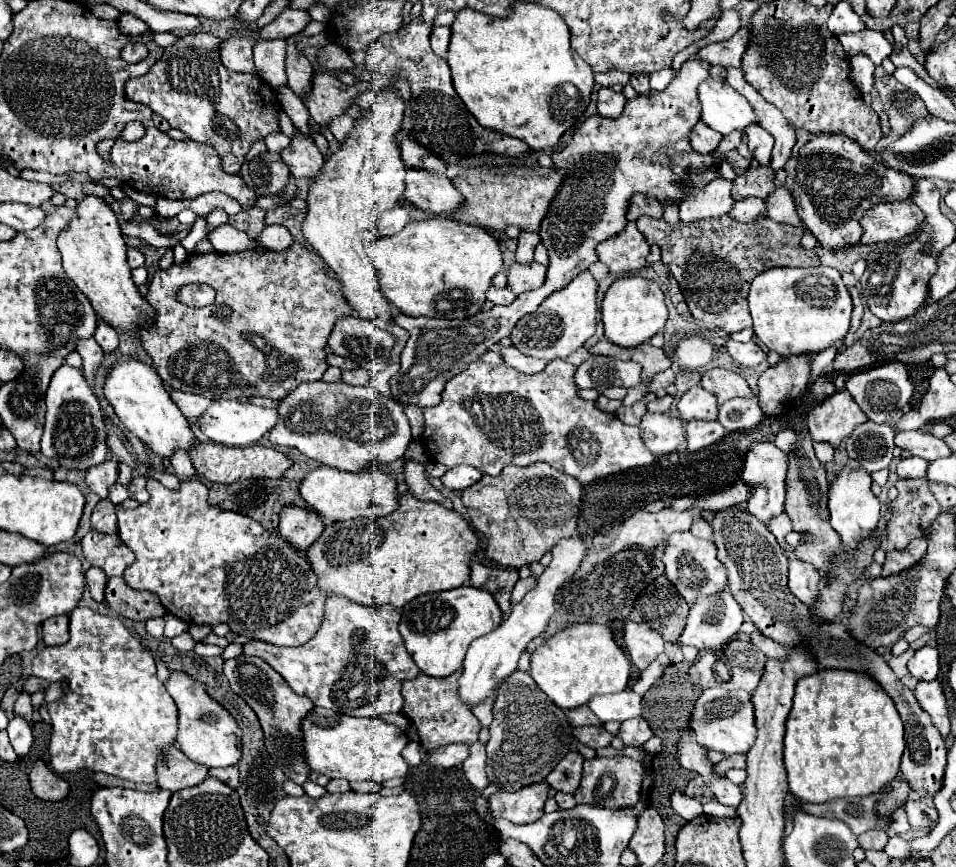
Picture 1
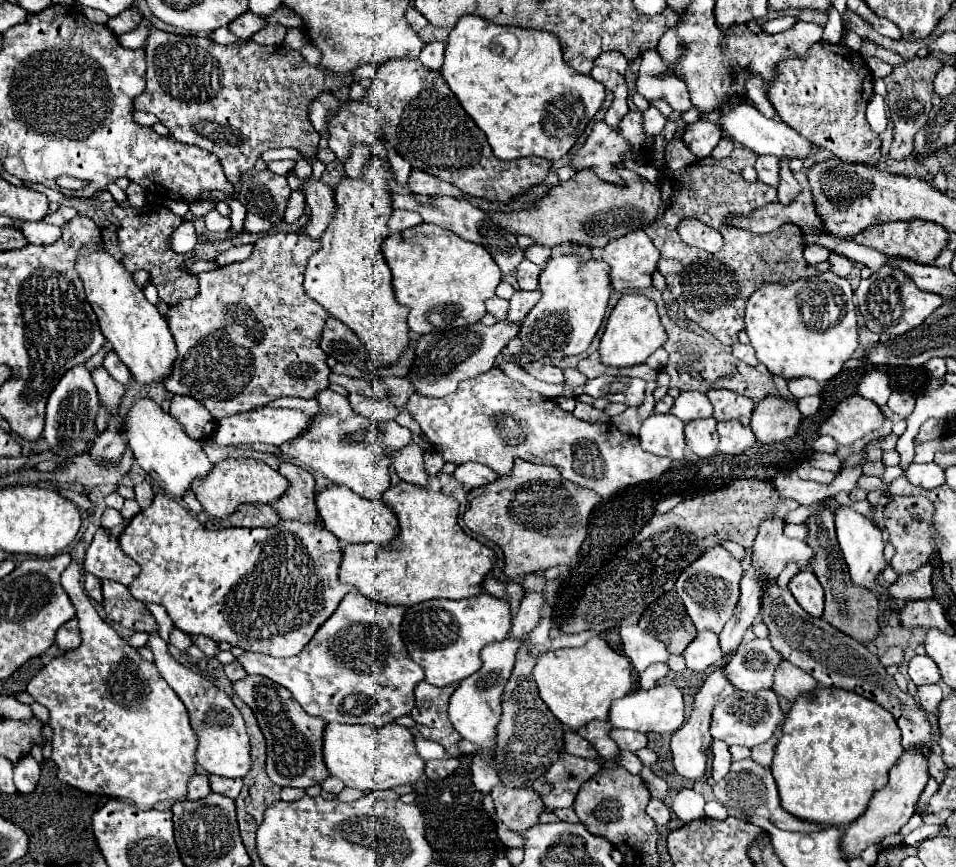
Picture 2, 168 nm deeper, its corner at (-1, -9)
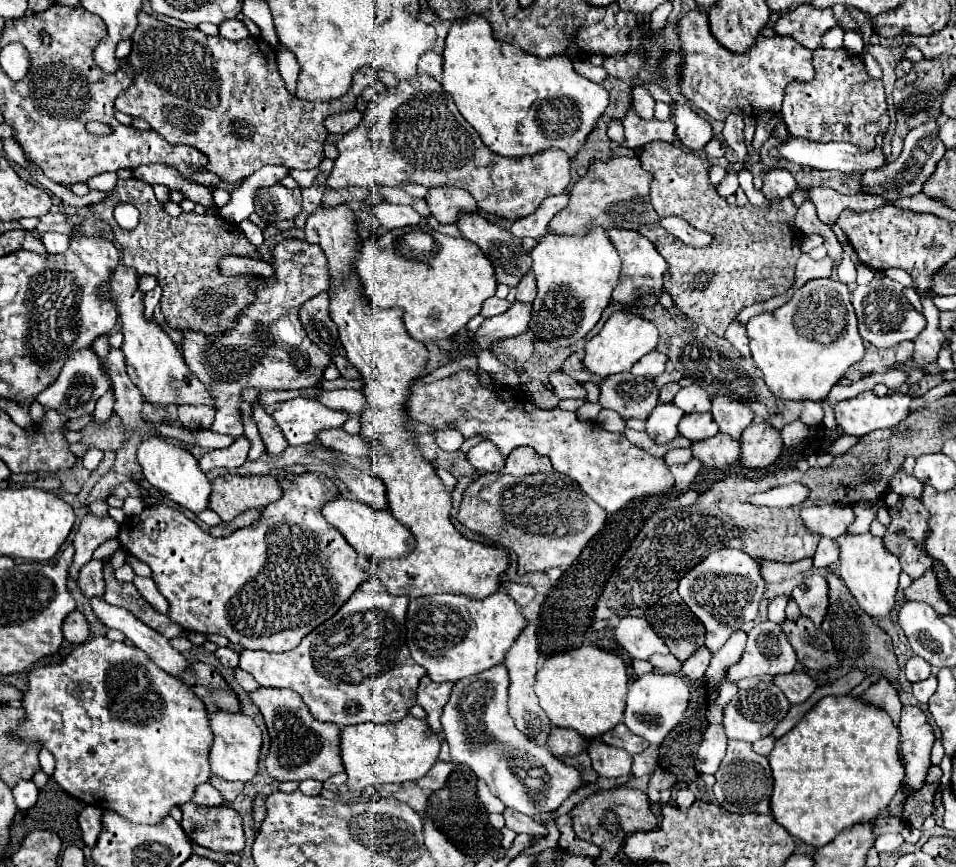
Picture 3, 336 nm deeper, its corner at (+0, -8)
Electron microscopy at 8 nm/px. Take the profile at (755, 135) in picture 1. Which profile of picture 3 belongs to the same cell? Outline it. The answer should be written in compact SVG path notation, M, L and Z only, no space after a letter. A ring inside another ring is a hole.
M770 169L762 175L762 193L766 195L766 199L770 201L778 201L778 199L784 199L788 195L794 193L796 189L796 181L792 177L792 173L788 169Z

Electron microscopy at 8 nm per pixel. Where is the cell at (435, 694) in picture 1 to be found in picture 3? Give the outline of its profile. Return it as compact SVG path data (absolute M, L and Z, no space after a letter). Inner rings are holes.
M424 675L424 677L420 679L420 687L418 687L418 691L416 691L418 705L426 711L428 727L430 727L440 739L444 739L444 735L442 735L442 725L440 725L440 715L442 715L444 705L446 705L448 699L450 699L452 685L454 685L454 683L434 683L428 675Z

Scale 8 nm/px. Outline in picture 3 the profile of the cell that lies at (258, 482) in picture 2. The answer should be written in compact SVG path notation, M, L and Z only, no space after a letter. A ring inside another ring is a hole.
M220 475L212 481L208 507L216 511L224 523L232 521L248 509L264 509L282 497L276 475Z

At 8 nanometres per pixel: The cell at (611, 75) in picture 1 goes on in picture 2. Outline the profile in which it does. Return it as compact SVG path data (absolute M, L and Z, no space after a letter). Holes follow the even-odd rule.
M603 52L603 54L595 60L595 66L607 66L607 68L613 68L613 70L625 74L627 60L625 60L625 56L619 54L619 52Z

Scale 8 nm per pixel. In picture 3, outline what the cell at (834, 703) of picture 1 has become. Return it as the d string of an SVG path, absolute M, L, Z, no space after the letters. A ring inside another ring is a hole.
M852 695L820 699L792 731L776 739L768 759L774 775L774 791L770 797L774 819L790 835L796 835L812 847L834 841L842 829L854 823L876 819L880 811L890 805L904 779L902 761L898 757L898 727L884 709Z

